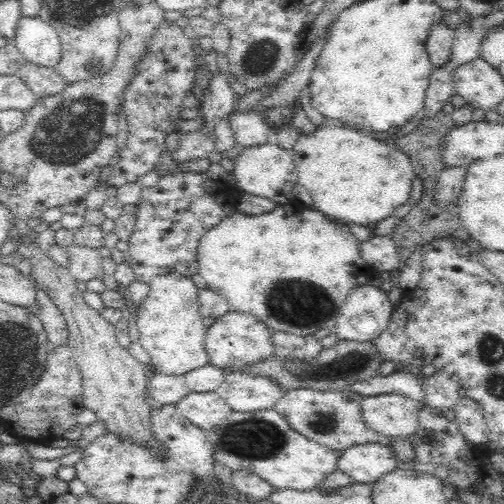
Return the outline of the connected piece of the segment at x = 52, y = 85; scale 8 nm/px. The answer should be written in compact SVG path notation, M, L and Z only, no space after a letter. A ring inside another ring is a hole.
M31 63L21 67L17 71L17 75L40 99L60 93L68 85L54 68L40 67Z

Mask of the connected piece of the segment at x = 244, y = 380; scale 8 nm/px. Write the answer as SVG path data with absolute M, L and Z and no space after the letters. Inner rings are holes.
M238 371L227 373L215 391L234 413L272 409L282 396L282 389L268 377Z

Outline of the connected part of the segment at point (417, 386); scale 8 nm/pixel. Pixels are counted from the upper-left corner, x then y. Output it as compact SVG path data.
M395 370L385 377L378 374L364 382L352 384L350 389L361 394L362 397L398 394L418 401L421 405L424 404L425 400L425 392L420 377L400 370Z

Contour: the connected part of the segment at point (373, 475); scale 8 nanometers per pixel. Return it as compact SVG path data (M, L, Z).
M363 444L340 451L337 470L346 474L353 483L376 483L382 476L396 469L396 460L383 444Z

